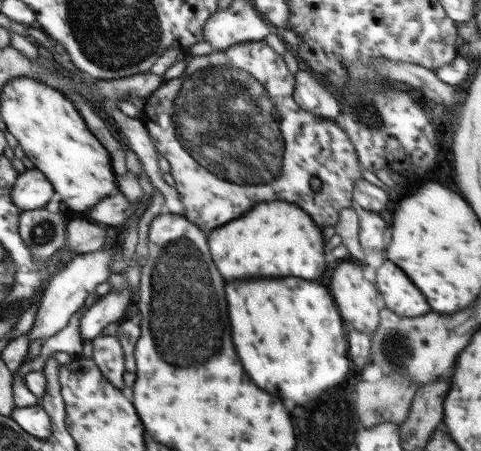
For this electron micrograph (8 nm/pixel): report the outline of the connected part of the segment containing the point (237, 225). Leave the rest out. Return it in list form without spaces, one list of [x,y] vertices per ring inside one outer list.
[[[271,201],[257,205],[253,213],[245,213],[241,221],[231,221],[221,229],[208,233],[211,254],[217,257],[221,273],[225,279],[245,279],[245,277],[305,277],[317,279],[323,275],[327,263],[323,253],[323,233],[315,221],[297,205],[285,201]]]

